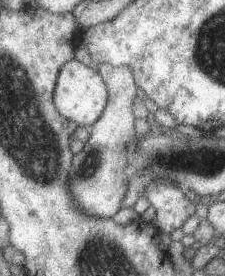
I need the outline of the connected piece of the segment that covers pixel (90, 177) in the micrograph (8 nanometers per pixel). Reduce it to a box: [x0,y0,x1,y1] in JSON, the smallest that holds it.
[72,63,140,218]

